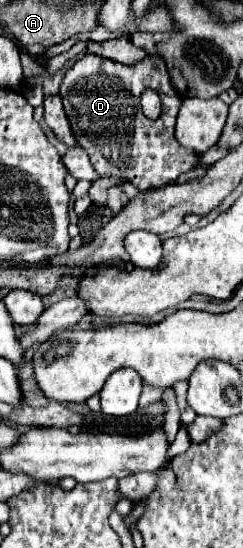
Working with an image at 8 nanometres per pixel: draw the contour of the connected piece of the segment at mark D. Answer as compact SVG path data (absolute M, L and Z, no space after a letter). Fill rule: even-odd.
M84 56L66 72L60 98L78 144L88 152L94 168L102 176L124 176L138 190L146 192L172 184L182 172L196 166L196 154L176 144L174 126L182 100L170 86L166 64L160 56L148 56L132 66L116 64L100 56ZM146 88L156 90L162 98L162 114L158 120L148 120L142 114L140 94Z

